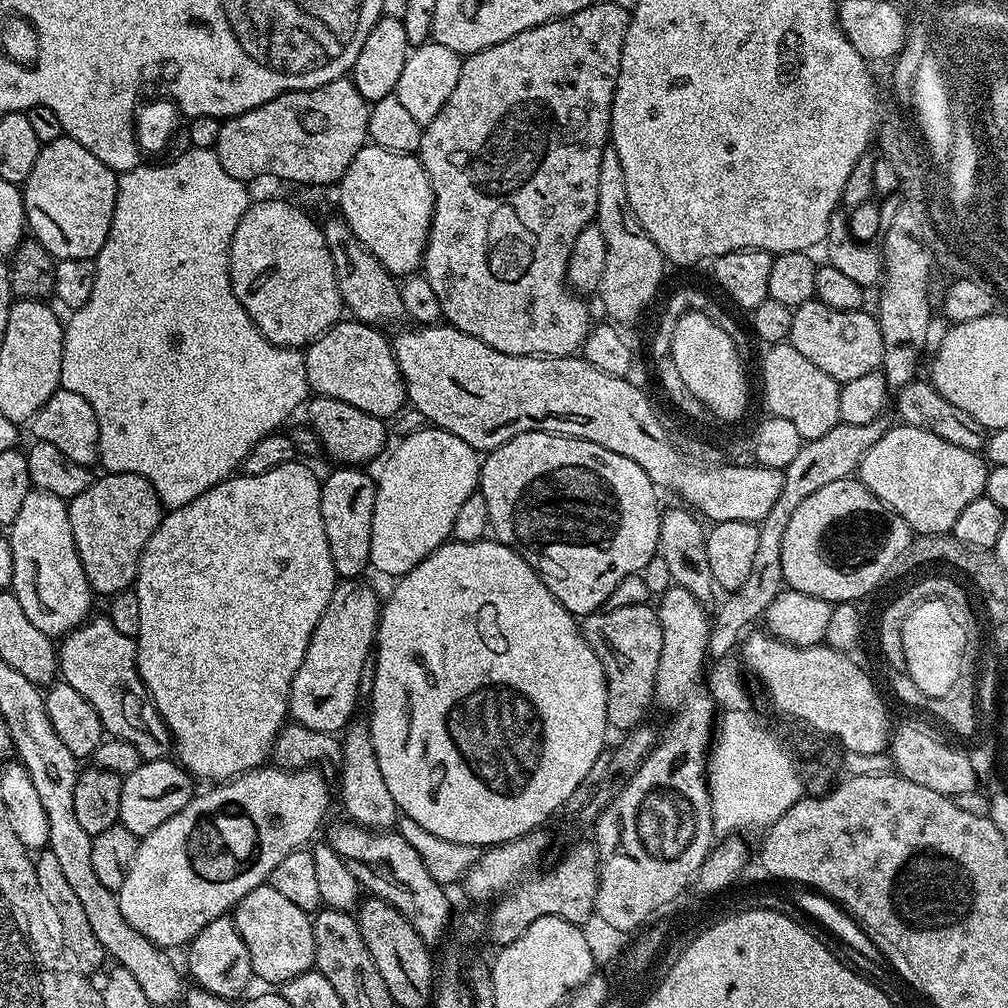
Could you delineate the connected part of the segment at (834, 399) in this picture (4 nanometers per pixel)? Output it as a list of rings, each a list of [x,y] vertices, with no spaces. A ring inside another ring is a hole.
[[[790,343],[774,344],[767,349],[760,364],[760,380],[764,383],[764,404],[771,415],[794,422],[798,434],[804,441],[821,438],[827,431],[840,423],[838,394],[840,385],[830,374],[818,370]]]

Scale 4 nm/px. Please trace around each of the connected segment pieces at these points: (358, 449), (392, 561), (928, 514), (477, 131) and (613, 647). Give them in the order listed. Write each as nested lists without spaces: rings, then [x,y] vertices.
[[[313,395],[307,401],[308,420],[316,437],[320,440],[323,455],[336,460],[340,466],[364,466],[380,451],[385,451],[384,443],[388,440],[388,432],[384,429],[385,421],[379,416],[366,414],[366,410],[358,410],[358,406],[350,406],[350,402],[342,402],[338,398]]]
[[[424,426],[428,428],[420,428],[417,432],[412,432],[392,453],[387,453],[388,461],[384,464],[380,476],[376,480],[376,497],[374,498],[374,522],[372,523],[372,533],[370,534],[370,564],[373,569],[377,568],[380,572],[385,572],[391,578],[399,578],[406,575],[410,570],[414,570],[414,566],[418,566],[418,562],[422,562],[433,552],[435,548],[441,548],[443,544],[451,537],[454,530],[454,517],[458,514],[459,508],[466,503],[466,498],[470,498],[470,494],[477,492],[480,486],[480,466],[481,457],[476,449],[469,446],[466,442],[462,442],[462,438],[458,438],[454,434],[450,434],[446,430],[435,426]]]
[[[905,423],[899,427],[889,427],[885,435],[870,447],[860,462],[858,479],[886,507],[901,516],[912,527],[913,533],[921,536],[951,533],[954,521],[958,514],[962,514],[964,507],[974,502],[974,498],[984,495],[989,465],[983,455],[962,450],[962,446],[954,446],[935,434],[926,434],[926,430],[918,430]]]
[[[599,4],[514,34],[514,38],[498,42],[492,48],[465,55],[460,62],[462,74],[458,86],[454,86],[454,94],[450,94],[446,106],[438,110],[438,118],[426,125],[422,134],[418,155],[434,194],[432,225],[428,231],[428,246],[424,250],[422,275],[433,288],[445,321],[486,342],[486,346],[499,352],[509,352],[511,356],[570,356],[581,351],[584,339],[588,337],[588,308],[580,304],[579,295],[566,287],[566,265],[572,241],[578,238],[581,227],[596,214],[596,168],[602,166],[606,122],[612,119],[612,90],[620,69],[620,41],[628,28],[630,15],[627,7]]]
[[[651,603],[638,606],[622,606],[622,610],[597,610],[583,617],[580,632],[586,638],[590,650],[602,662],[602,670],[606,678],[606,714],[608,727],[627,734],[632,729],[645,723],[644,715],[648,707],[653,707],[656,698],[656,679],[658,678],[658,660],[662,658],[662,622],[658,622],[658,614]]]

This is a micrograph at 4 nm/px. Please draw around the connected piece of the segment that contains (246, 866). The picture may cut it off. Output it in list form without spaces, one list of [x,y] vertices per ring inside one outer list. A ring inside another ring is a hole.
[[[261,766],[252,772],[243,772],[241,776],[236,776],[232,780],[217,783],[209,787],[212,789],[202,793],[201,796],[200,793],[193,795],[191,802],[182,806],[182,810],[174,814],[174,818],[166,818],[162,826],[158,826],[140,840],[138,850],[134,854],[134,862],[130,862],[128,867],[126,882],[122,882],[122,886],[118,889],[122,918],[126,918],[126,922],[130,922],[130,926],[138,934],[145,936],[157,948],[173,950],[172,948],[178,947],[179,944],[180,947],[187,945],[188,941],[193,940],[200,933],[202,926],[214,922],[214,918],[229,915],[243,896],[250,894],[250,890],[267,881],[268,875],[274,870],[274,866],[278,866],[278,862],[282,862],[282,858],[286,858],[292,852],[301,851],[307,845],[304,843],[319,830],[320,823],[328,812],[328,784],[320,772],[323,771],[316,768],[300,768],[296,772],[287,772],[275,766]]]

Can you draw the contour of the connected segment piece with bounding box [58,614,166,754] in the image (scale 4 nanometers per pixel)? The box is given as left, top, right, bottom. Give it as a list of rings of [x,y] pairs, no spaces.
[[[107,615],[95,616],[59,641],[59,679],[74,686],[74,690],[94,706],[105,733],[111,739],[127,740],[140,753],[147,753],[147,748],[154,747],[156,739],[165,735],[166,729],[152,701],[142,695],[136,669],[136,641],[126,634],[118,634]]]

